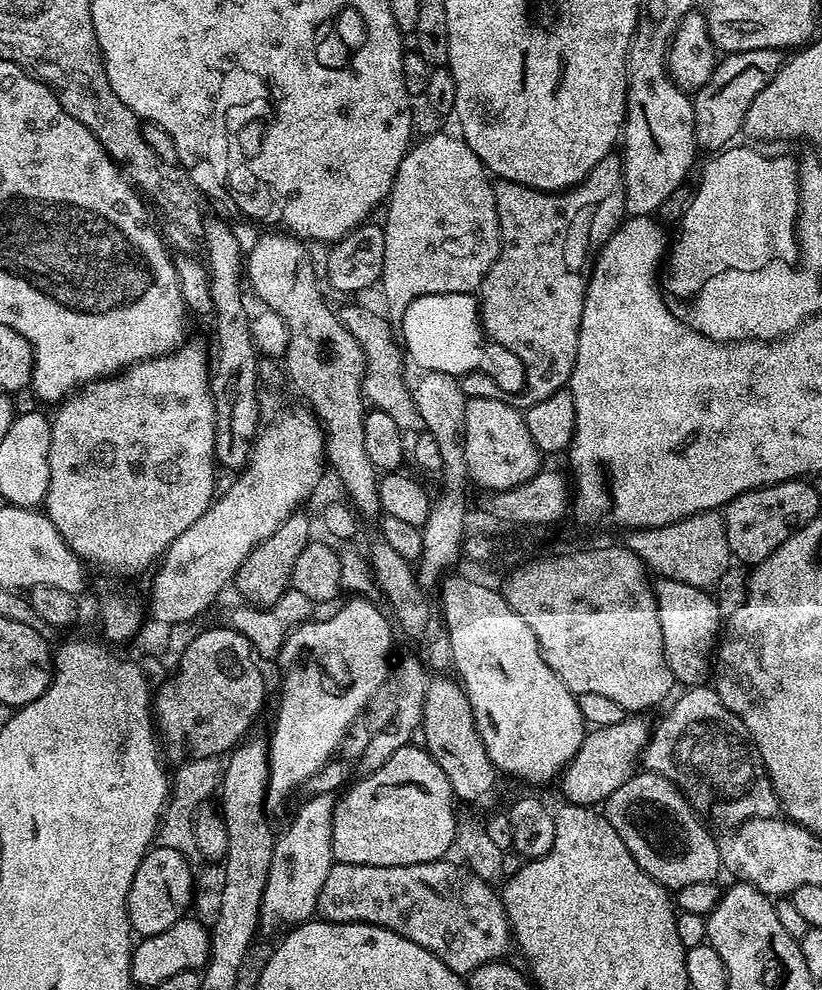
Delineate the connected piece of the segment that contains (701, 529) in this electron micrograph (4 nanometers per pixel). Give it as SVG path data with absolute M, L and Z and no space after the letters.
M719 511L699 512L657 528L638 528L629 531L627 536L627 547L643 562L645 569L656 571L657 577L666 580L686 582L686 586L715 589L718 581L729 575L734 560L726 538L724 518Z

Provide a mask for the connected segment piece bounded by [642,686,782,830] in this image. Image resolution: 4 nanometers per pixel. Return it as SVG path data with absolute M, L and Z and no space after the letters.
M692 686L678 696L671 701L672 709L651 729L648 745L644 747L643 767L676 785L687 798L688 805L709 825L724 828L720 830L739 828L747 820L779 817L782 812L780 800L772 788L762 758L755 752L756 744L746 726L742 726L740 719L720 701L715 687Z

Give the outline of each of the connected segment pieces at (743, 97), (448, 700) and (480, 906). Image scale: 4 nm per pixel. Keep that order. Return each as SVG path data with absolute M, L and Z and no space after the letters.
M774 48L729 52L717 63L706 86L699 88L692 96L694 134L701 149L704 147L723 150L735 141L732 139L736 135L741 135L746 110L750 110L750 102L765 88L770 78L774 78L781 63L781 53Z
M436 674L428 681L424 695L422 744L434 762L442 766L442 774L446 774L446 782L450 782L450 790L457 801L480 800L495 786L498 773L490 762L490 754L486 754L486 746L482 746L468 696L460 680L451 680L450 676Z
M445 858L410 866L333 863L330 874L326 874L326 882L322 882L322 894L318 894L316 906L319 915L329 924L373 924L394 930L402 934L402 938L418 942L422 950L430 950L430 954L446 962L450 970L461 974L473 972L478 966L494 960L504 960L508 947L513 947L514 939L501 893L497 889L495 892L489 881L478 878L467 867L451 864L450 861Z

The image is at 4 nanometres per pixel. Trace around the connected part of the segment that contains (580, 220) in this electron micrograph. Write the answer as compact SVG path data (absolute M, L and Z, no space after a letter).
M613 154L602 158L602 162L598 162L598 166L594 166L594 170L590 170L590 174L581 184L576 184L573 188L563 192L543 192L537 188L527 188L518 182L510 182L509 180L500 180L495 185L496 190L496 209L498 210L498 222L500 223L500 253L496 256L496 261L490 266L490 270L484 275L484 281L478 286L478 301L480 321L483 324L483 330L493 341L501 344L516 354L522 366L525 367L525 378L527 384L521 393L508 394L502 390L488 376L481 374L466 375L460 380L460 385L465 396L471 398L498 398L502 402L506 402L510 406L526 410L530 406L534 406L534 402L542 402L542 398L550 398L550 394L554 394L559 388L568 388L572 371L574 370L574 362L578 354L578 334L582 326L582 310L584 309L584 299L586 298L586 290L588 289L588 277L590 261L599 252L600 247L610 238L610 234L625 219L626 213L624 209L624 166L619 155Z

